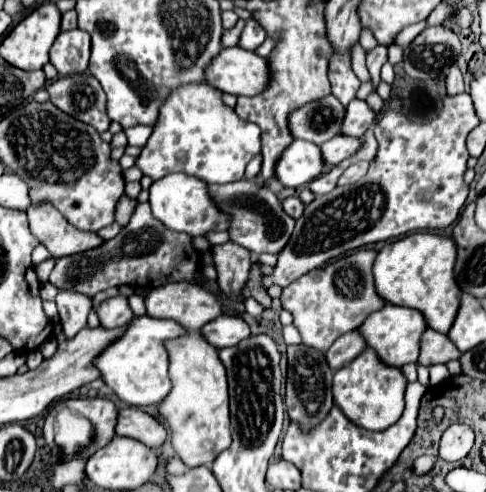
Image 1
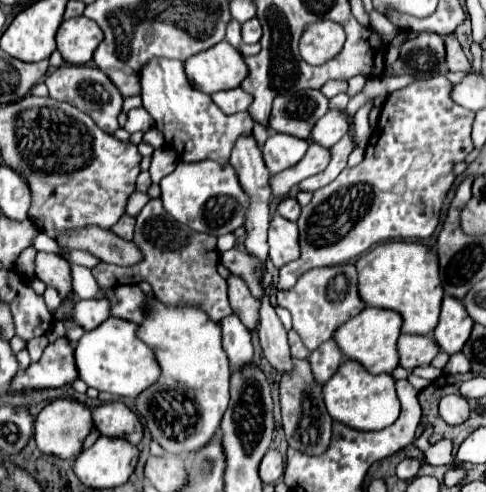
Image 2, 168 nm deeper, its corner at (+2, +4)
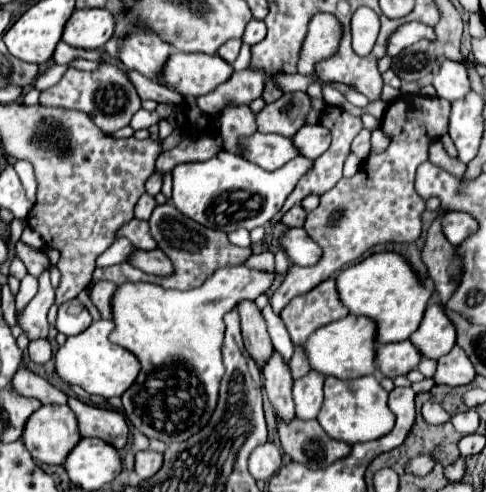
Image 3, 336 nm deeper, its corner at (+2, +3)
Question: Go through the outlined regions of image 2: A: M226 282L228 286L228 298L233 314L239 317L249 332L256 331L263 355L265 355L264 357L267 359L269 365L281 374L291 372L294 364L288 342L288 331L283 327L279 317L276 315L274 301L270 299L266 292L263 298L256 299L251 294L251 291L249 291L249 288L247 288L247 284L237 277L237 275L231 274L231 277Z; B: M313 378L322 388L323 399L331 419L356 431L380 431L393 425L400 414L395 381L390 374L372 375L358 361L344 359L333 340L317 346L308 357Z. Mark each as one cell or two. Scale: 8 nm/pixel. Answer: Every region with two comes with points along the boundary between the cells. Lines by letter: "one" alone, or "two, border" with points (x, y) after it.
A: two, border (260, 299), (258, 315), (256, 330)
B: two, border (344, 359), (334, 373), (322, 387)

